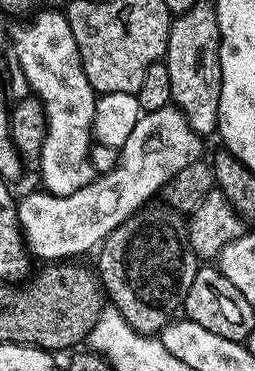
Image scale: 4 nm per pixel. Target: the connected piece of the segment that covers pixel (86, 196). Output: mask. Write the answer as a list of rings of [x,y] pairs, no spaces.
[[[168,105],[156,112],[140,114],[129,137],[122,140],[119,162],[111,172],[96,174],[89,185],[77,189],[73,195],[53,195],[46,189],[35,191],[17,203],[17,227],[25,240],[25,246],[36,260],[71,261],[75,255],[83,255],[86,251],[94,252],[102,244],[117,225],[121,225],[131,215],[135,215],[143,207],[152,202],[154,195],[160,194],[161,188],[181,169],[200,162],[203,155],[204,140],[187,124],[183,112],[174,105]]]

